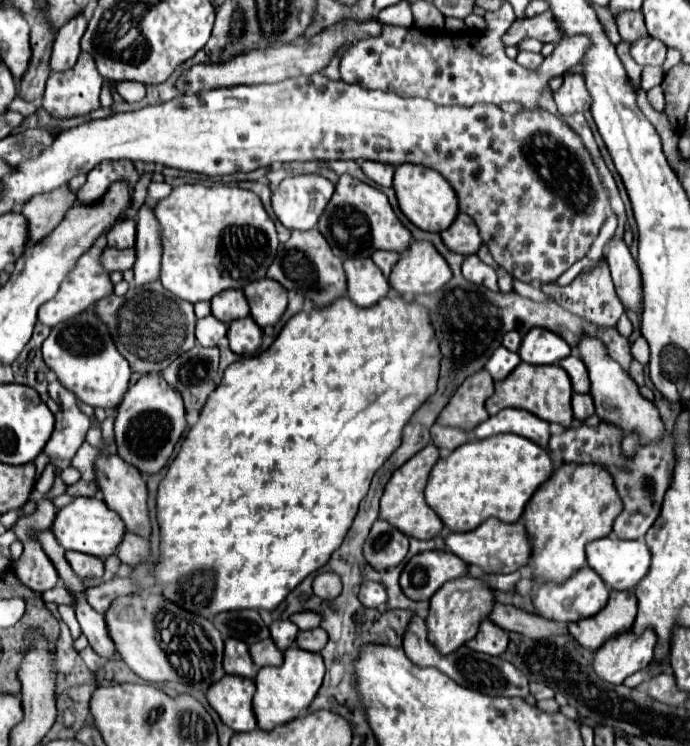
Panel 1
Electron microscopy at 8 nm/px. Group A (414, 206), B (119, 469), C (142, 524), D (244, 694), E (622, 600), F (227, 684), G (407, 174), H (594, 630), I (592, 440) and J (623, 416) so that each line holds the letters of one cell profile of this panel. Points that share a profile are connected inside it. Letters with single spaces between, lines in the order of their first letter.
A G
B C
D F
E H
I
J

